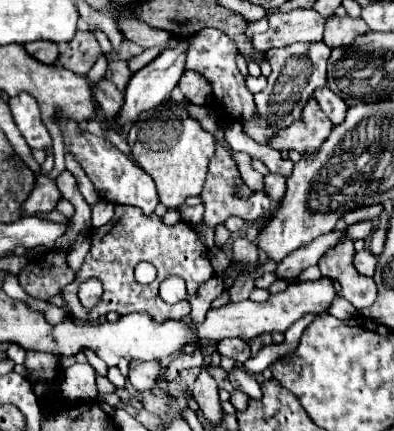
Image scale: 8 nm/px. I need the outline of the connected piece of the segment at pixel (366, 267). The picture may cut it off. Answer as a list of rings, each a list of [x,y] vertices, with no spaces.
[[[361,250],[361,252],[355,252],[353,264],[361,276],[373,276],[377,266],[377,256],[373,256],[369,250]]]

